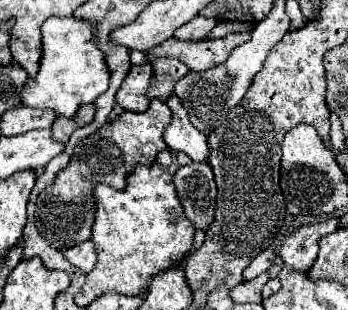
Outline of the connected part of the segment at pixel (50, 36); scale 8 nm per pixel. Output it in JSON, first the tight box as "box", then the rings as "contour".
{"box":[20,18,110,118],"contour":[[[48,18],[42,24],[42,58],[34,78],[28,78],[20,100],[22,106],[54,110],[58,116],[72,118],[82,104],[92,104],[108,88],[110,72],[104,54],[92,42],[94,26],[76,18]]]}

